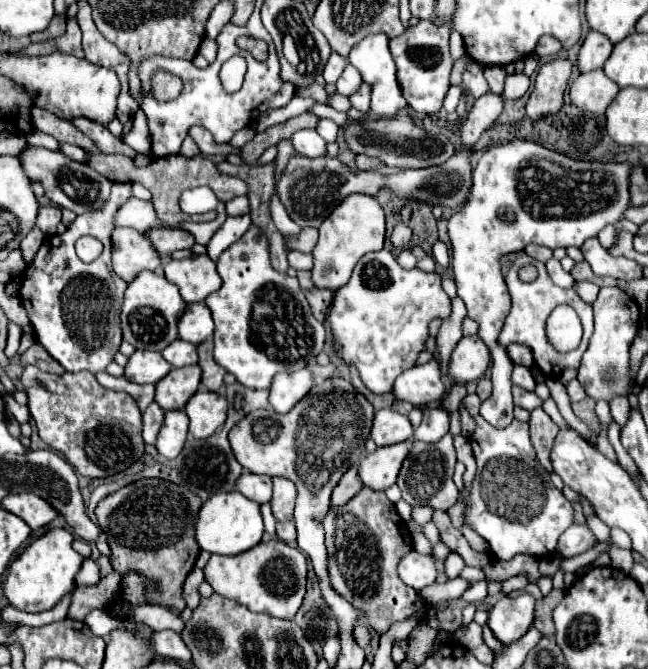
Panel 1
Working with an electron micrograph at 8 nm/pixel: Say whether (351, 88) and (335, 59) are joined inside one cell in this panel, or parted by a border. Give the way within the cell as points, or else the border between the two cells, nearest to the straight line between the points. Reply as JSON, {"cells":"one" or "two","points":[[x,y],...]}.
{"cells":"two","points":[[335,85],[336,82],[338,82],[338,80],[340,79],[340,76],[343,74],[345,67],[349,63]]}

